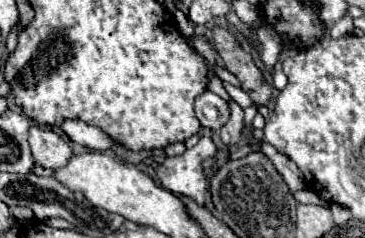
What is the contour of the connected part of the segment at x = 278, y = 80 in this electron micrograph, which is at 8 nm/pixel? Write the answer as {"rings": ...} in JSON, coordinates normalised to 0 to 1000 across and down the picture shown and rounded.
{"rings":[[[759,256],[748,290],[748,361],[770,382],[786,357],[789,336],[778,303],[773,298],[773,265]]]}

